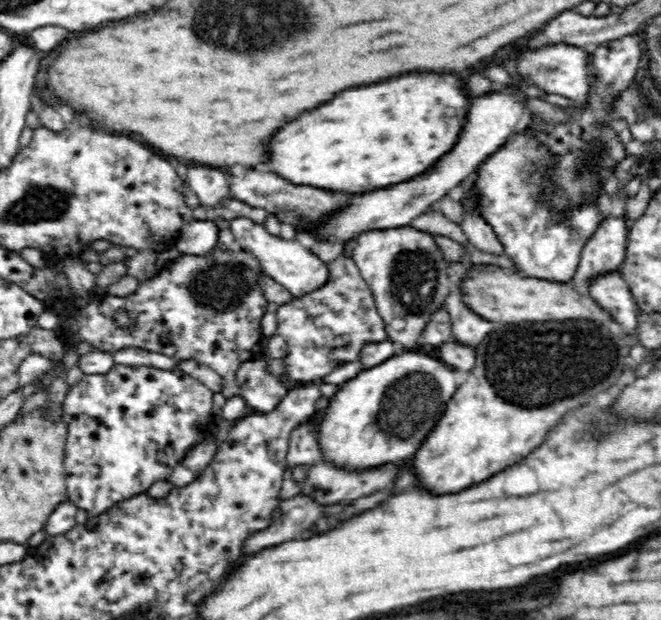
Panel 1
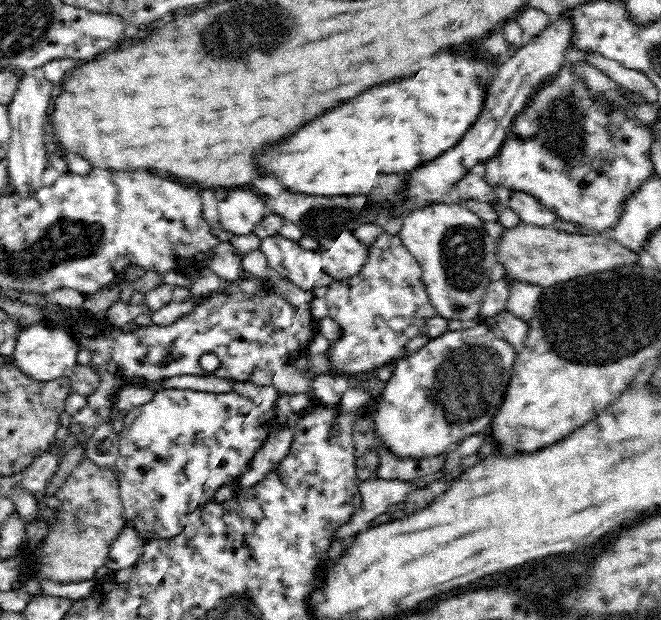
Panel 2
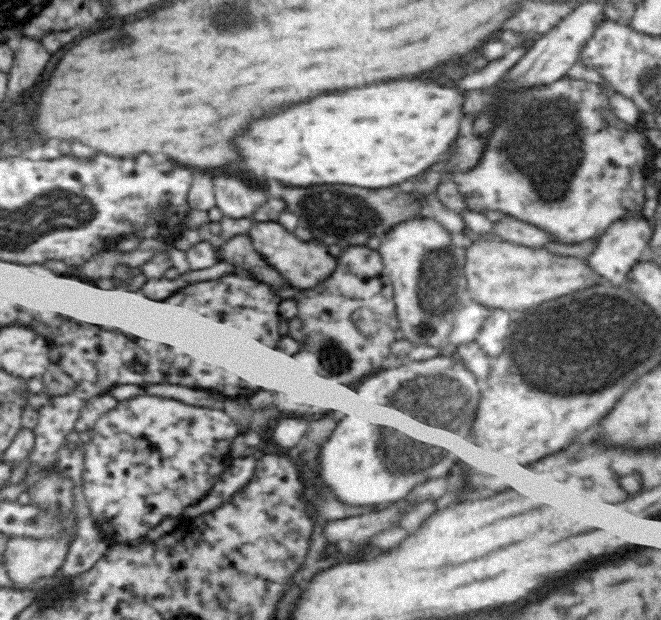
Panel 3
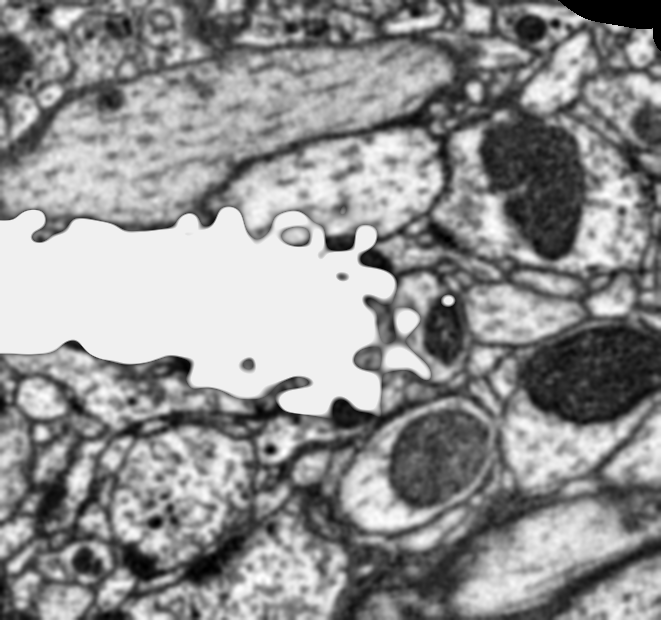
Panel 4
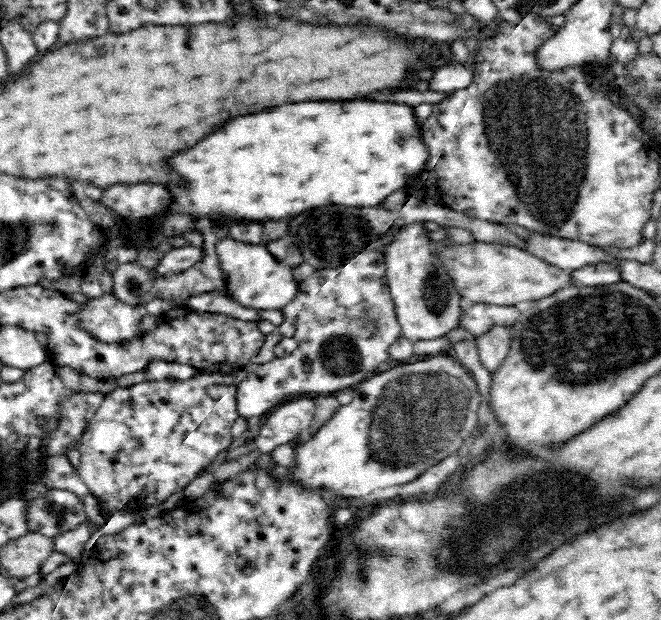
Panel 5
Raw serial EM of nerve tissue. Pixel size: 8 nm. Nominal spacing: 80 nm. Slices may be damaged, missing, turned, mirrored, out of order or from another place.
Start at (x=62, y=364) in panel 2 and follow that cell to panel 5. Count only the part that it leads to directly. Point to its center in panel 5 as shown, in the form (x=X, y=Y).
(x=16, y=347)

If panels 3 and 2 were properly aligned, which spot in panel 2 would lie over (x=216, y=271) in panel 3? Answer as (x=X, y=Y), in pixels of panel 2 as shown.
(x=226, y=290)

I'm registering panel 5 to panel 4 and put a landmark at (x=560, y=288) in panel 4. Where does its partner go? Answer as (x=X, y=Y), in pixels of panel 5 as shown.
(x=556, y=255)

